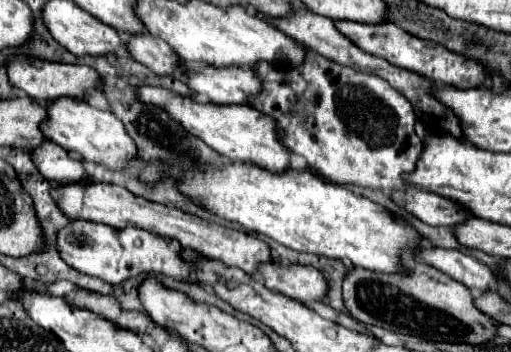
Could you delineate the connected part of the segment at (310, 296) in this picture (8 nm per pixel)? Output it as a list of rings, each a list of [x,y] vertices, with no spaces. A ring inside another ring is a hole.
[[[269,262],[269,266],[259,266],[259,272],[265,276],[269,290],[303,302],[305,306],[321,302],[329,294],[327,280],[313,266],[293,266],[289,262],[277,266],[277,262]]]

